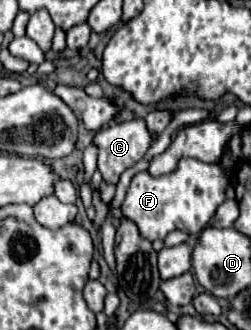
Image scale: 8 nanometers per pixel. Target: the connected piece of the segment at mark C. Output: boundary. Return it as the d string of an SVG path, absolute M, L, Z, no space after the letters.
M133 118L99 130L93 142L99 146L97 168L103 180L107 184L117 184L119 176L145 156L155 138L149 128L145 128L143 118Z

